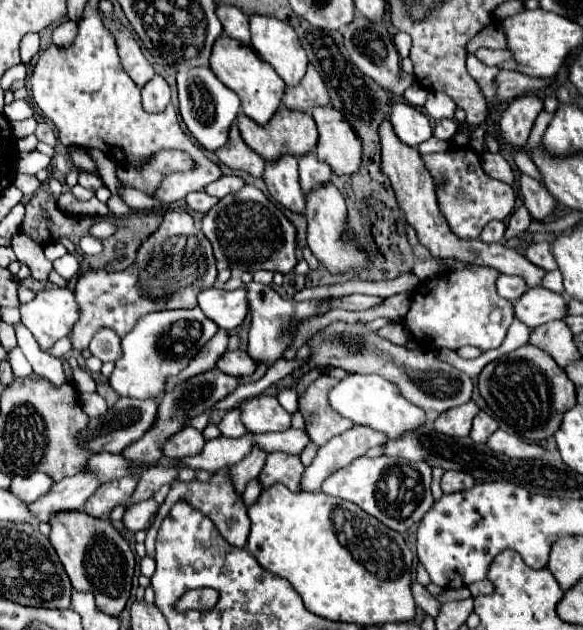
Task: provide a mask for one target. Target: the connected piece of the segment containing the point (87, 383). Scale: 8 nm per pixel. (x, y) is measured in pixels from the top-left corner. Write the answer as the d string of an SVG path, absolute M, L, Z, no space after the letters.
M77 360L72 365L75 369L75 376L73 376L74 383L79 391L82 393L92 393L96 391L96 383L91 377L90 373L79 367Z

